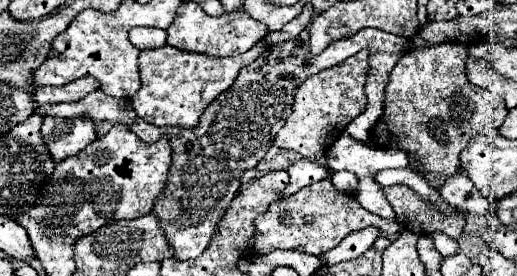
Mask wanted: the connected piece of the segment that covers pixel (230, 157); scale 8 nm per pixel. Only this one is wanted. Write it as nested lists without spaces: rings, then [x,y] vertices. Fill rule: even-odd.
[[[365,28],[357,32],[355,36],[341,38],[327,46],[321,54],[313,56],[309,52],[309,32],[303,30],[297,38],[269,46],[265,54],[257,60],[253,60],[247,68],[241,70],[235,84],[221,92],[213,104],[207,106],[203,112],[199,126],[183,130],[183,128],[169,128],[169,126],[153,126],[141,120],[131,106],[129,98],[113,98],[103,94],[101,90],[91,92],[83,100],[69,102],[69,104],[43,104],[35,112],[41,112],[41,116],[61,116],[61,118],[79,118],[87,116],[93,120],[97,138],[105,136],[115,124],[125,124],[133,134],[137,134],[143,142],[155,142],[161,136],[167,136],[173,146],[173,164],[167,174],[167,186],[161,198],[155,202],[153,212],[159,218],[161,228],[165,230],[167,242],[175,250],[177,260],[189,260],[197,258],[213,240],[217,232],[217,224],[221,222],[221,216],[229,208],[231,200],[237,194],[239,180],[245,174],[245,170],[251,170],[257,166],[257,162],[265,156],[265,152],[271,148],[273,138],[277,136],[279,128],[285,124],[291,108],[293,108],[293,96],[309,76],[327,70],[331,66],[343,64],[349,56],[357,54],[359,50],[369,50],[369,74],[365,84],[365,96],[367,96],[367,112],[353,118],[351,124],[345,128],[347,134],[351,134],[357,140],[369,140],[369,130],[383,114],[383,98],[385,98],[385,86],[389,72],[397,64],[397,60],[409,50],[407,40],[399,38],[395,34],[377,30],[377,28]]]

